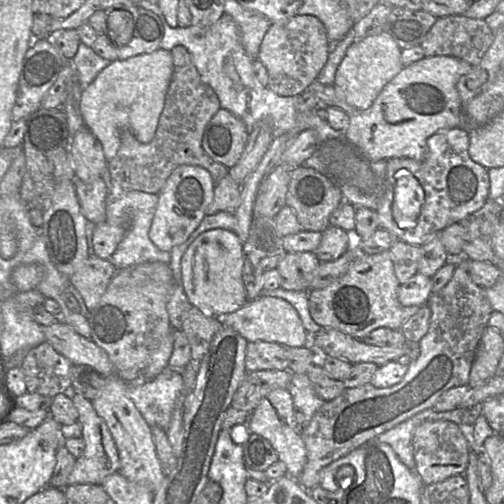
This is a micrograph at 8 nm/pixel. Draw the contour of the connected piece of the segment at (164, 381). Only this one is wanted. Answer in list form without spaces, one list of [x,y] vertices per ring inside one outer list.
[[[166,368],[157,377],[129,385],[129,396],[146,422],[168,430],[175,402],[184,388],[181,370]]]

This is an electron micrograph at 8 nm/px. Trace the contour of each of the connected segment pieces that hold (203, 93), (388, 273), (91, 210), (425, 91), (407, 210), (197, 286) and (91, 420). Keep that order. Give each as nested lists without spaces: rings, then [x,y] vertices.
[[[176,46],[171,50],[171,53],[174,71],[154,139],[149,143],[141,143],[130,130],[122,130],[120,149],[116,156],[108,161],[112,181],[124,190],[158,194],[173,170],[185,164],[205,168],[209,171],[215,183],[229,174],[229,168],[214,161],[202,147],[205,128],[212,117],[221,109],[219,98],[215,91],[203,81],[192,61],[189,51],[184,46]]]
[[[390,249],[375,254],[360,254],[336,281],[309,291],[309,311],[322,328],[335,329],[363,339],[377,328],[400,330],[421,306],[402,306],[398,300],[400,283],[394,272]]]
[[[103,178],[88,181],[75,179],[77,197],[86,219],[94,224],[106,221],[107,187]]]
[[[425,57],[403,67],[366,110],[350,106],[334,85],[322,85],[315,81],[308,89],[312,89],[320,100],[320,108],[339,107],[348,114],[350,124],[345,131],[346,136],[371,160],[410,158],[421,161],[426,156],[430,136],[463,124],[463,107],[457,82],[461,76],[469,74],[472,67],[470,63],[456,57]]]
[[[413,175],[398,179],[392,192],[395,218],[401,222],[414,223],[420,215],[424,199],[424,190]]]
[[[223,228],[201,233],[181,259],[182,285],[189,302],[205,314],[225,315],[240,309],[247,301],[242,279],[242,242],[234,231]]]
[[[71,393],[71,398],[79,413],[78,422],[82,426],[82,438],[85,442],[85,449],[83,454],[76,459],[74,468],[67,478],[67,485],[101,485],[107,476],[119,471],[120,460],[117,447],[106,423],[97,414],[92,401],[77,393]]]

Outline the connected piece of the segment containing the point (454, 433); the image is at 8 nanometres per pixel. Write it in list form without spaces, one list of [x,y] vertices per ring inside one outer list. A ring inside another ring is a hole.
[[[428,421],[419,425],[412,437],[416,474],[428,486],[456,475],[463,475],[469,460],[469,443],[459,425],[447,421]]]

